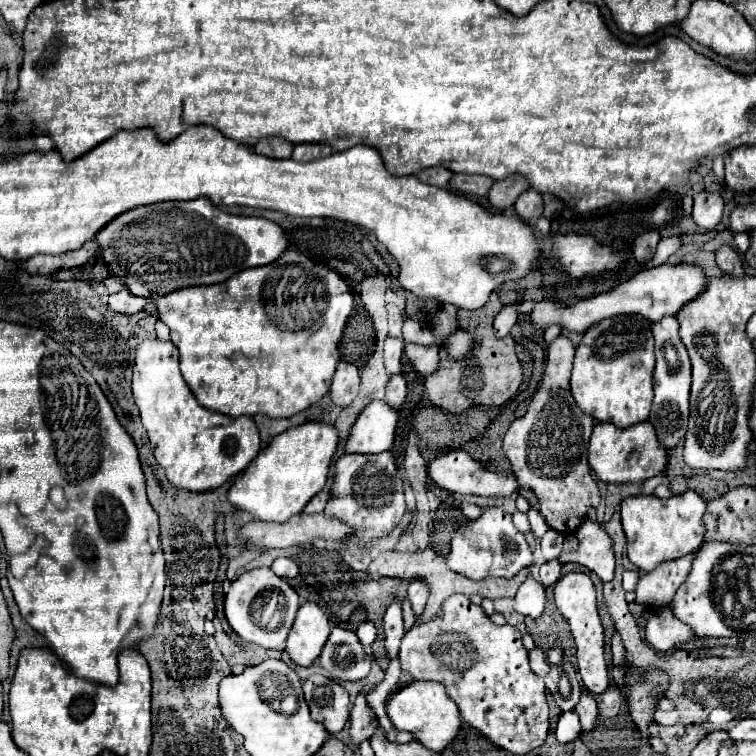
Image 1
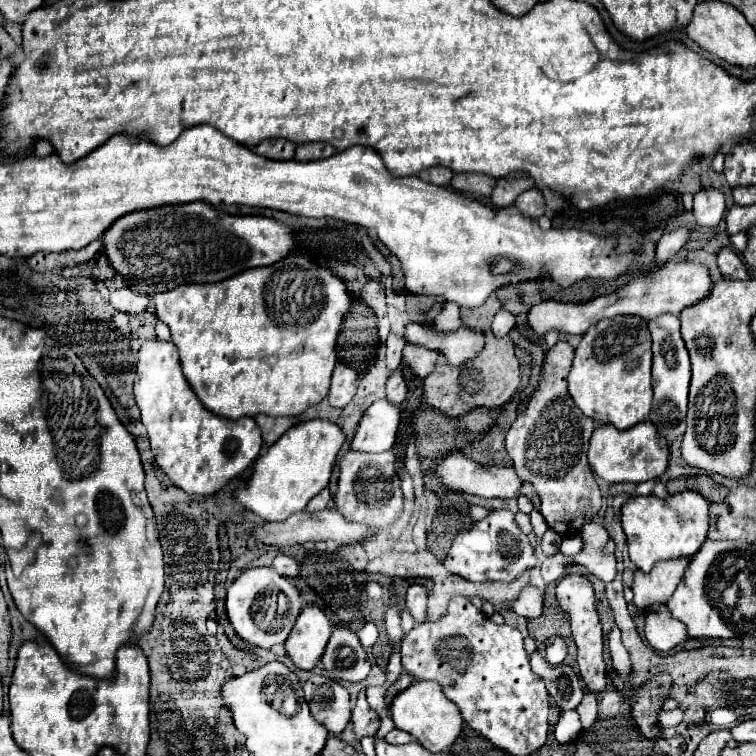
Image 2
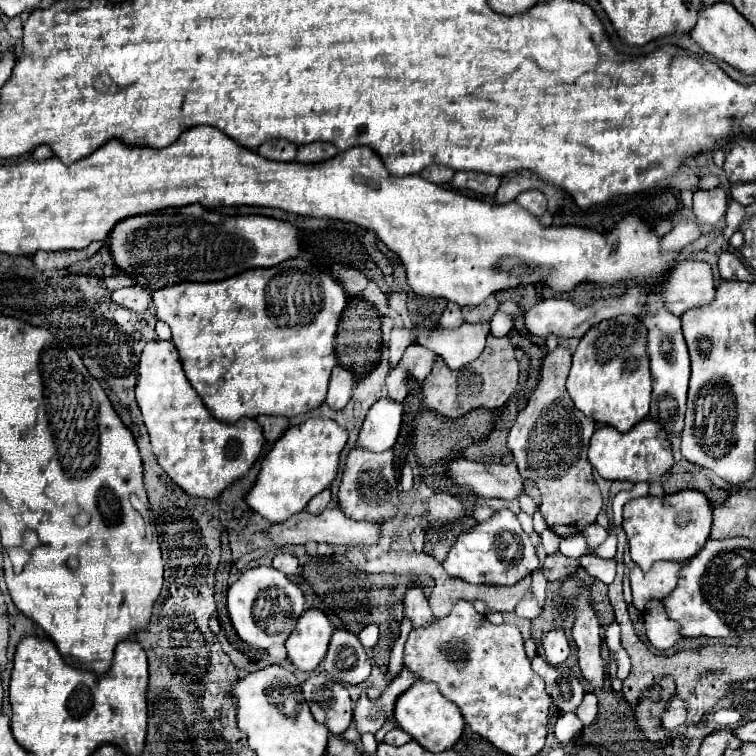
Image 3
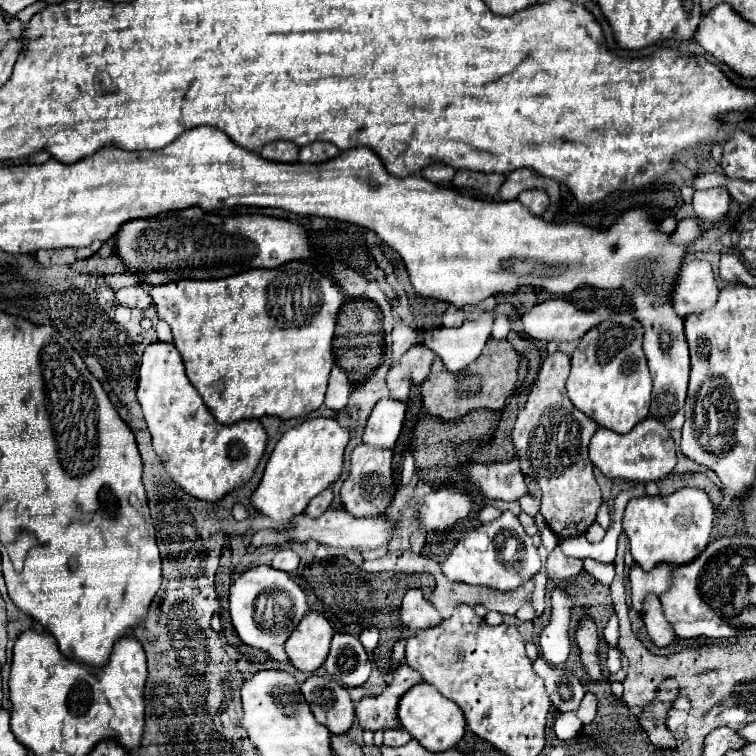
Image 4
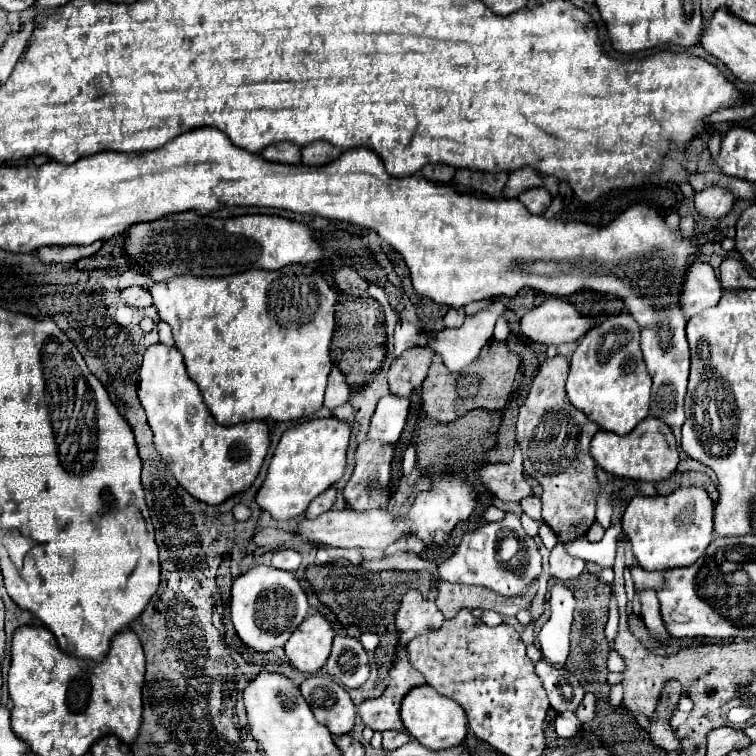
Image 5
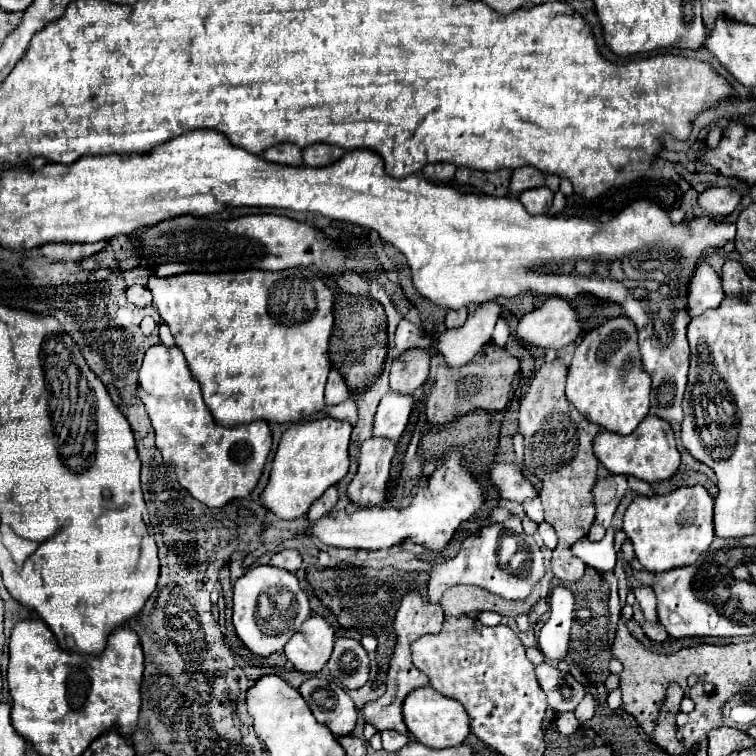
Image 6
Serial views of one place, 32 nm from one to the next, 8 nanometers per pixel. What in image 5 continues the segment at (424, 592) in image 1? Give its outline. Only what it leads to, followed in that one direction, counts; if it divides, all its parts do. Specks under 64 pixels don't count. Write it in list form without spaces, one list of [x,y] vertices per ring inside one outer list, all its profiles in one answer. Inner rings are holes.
[[[408,590],[396,612],[396,628],[400,630],[402,648],[422,632],[440,628],[444,616],[432,600],[424,600],[420,590]]]

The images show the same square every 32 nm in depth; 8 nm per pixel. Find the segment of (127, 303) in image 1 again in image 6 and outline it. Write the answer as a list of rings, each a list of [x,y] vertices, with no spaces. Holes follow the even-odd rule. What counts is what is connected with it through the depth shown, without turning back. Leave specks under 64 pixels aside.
[[[130,286],[130,288],[126,288],[124,294],[126,294],[128,302],[132,302],[134,306],[144,308],[144,306],[152,304],[152,294],[150,294],[150,290],[146,286]]]

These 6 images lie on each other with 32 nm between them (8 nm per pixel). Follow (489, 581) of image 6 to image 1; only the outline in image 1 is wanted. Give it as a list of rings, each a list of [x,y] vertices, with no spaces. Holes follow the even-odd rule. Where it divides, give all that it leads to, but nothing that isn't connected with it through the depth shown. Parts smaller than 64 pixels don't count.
[[[482,508],[482,514],[476,520],[468,520],[466,524],[462,524],[454,532],[450,542],[450,554],[448,554],[450,570],[472,580],[482,580],[488,576],[512,578],[524,566],[530,564],[532,564],[532,552],[524,540],[524,534],[520,534],[514,528],[510,514],[498,508]]]

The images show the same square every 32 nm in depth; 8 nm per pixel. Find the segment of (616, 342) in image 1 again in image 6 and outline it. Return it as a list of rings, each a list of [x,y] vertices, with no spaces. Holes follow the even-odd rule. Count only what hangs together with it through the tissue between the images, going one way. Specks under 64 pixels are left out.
[[[610,318],[582,338],[568,370],[566,398],[588,420],[616,434],[630,434],[648,416],[650,380],[640,364],[638,332],[632,320]]]

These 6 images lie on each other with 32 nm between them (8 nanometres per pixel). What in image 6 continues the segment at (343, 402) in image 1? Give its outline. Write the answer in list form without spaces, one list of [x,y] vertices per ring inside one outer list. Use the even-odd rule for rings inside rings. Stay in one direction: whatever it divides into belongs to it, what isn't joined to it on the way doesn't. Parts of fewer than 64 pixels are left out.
[[[332,368],[328,376],[328,384],[326,384],[326,404],[336,406],[348,398],[350,398],[350,390],[344,384],[344,378],[340,376],[340,372],[336,372],[336,368]]]

